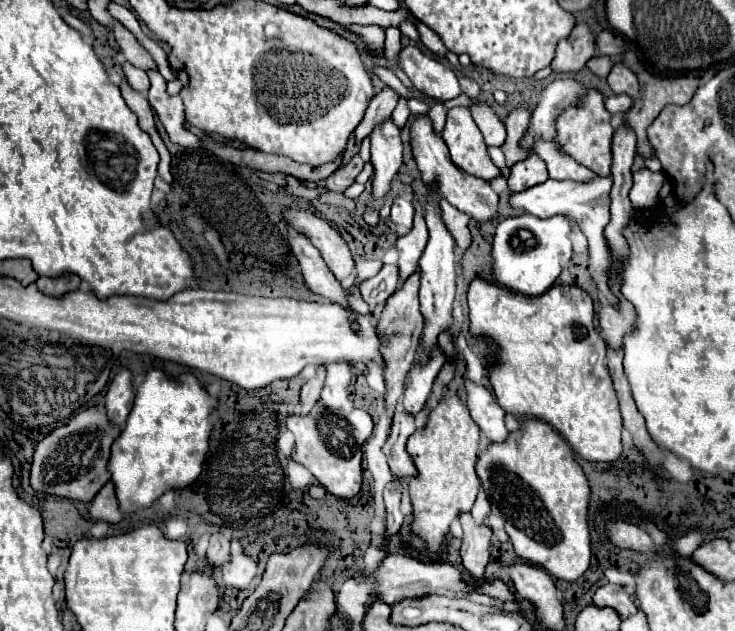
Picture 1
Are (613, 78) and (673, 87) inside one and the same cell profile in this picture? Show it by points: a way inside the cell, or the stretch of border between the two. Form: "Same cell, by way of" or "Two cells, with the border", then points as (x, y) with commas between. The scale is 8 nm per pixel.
Two cells, with the border (620, 59), (623, 64), (626, 64), (637, 75), (640, 84), (640, 97), (638, 97), (634, 101)

